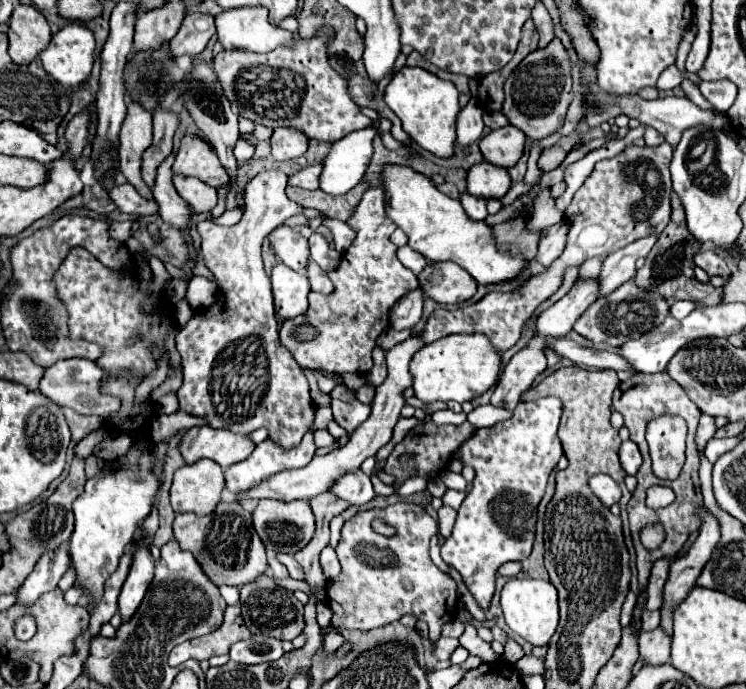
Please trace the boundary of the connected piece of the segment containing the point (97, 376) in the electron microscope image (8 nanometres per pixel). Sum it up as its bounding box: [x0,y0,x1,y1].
[39,359,119,417]

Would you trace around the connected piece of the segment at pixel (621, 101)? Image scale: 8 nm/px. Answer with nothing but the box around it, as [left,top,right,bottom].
[583,89,727,145]

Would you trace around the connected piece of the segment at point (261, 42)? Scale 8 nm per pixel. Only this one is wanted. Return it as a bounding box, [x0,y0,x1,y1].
[215,7,293,53]

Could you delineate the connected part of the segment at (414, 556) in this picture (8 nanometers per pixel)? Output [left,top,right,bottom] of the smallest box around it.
[327,503,457,643]

